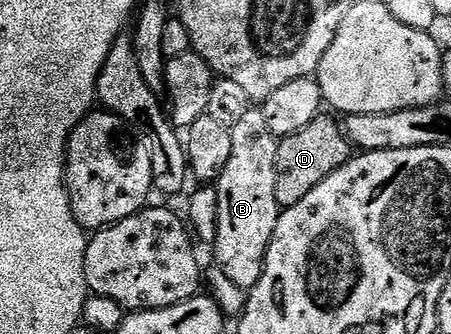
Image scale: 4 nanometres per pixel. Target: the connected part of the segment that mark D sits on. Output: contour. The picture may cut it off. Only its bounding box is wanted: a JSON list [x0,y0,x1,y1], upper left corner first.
[274,116,354,208]

